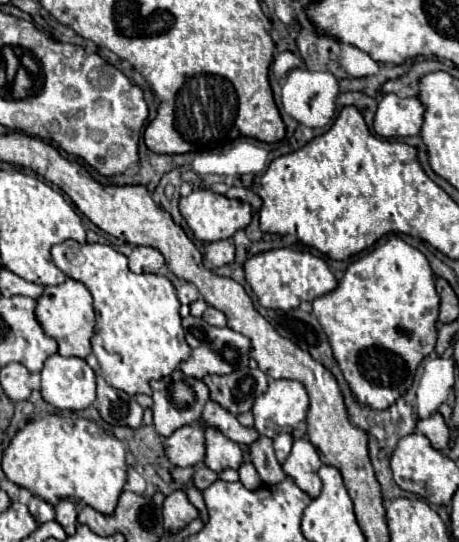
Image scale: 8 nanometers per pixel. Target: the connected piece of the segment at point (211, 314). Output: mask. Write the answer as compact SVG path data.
M208 307L208 309L204 311L202 319L206 319L206 321L208 321L210 325L214 325L214 327L226 327L226 315L224 315L222 311L214 309L214 307Z

